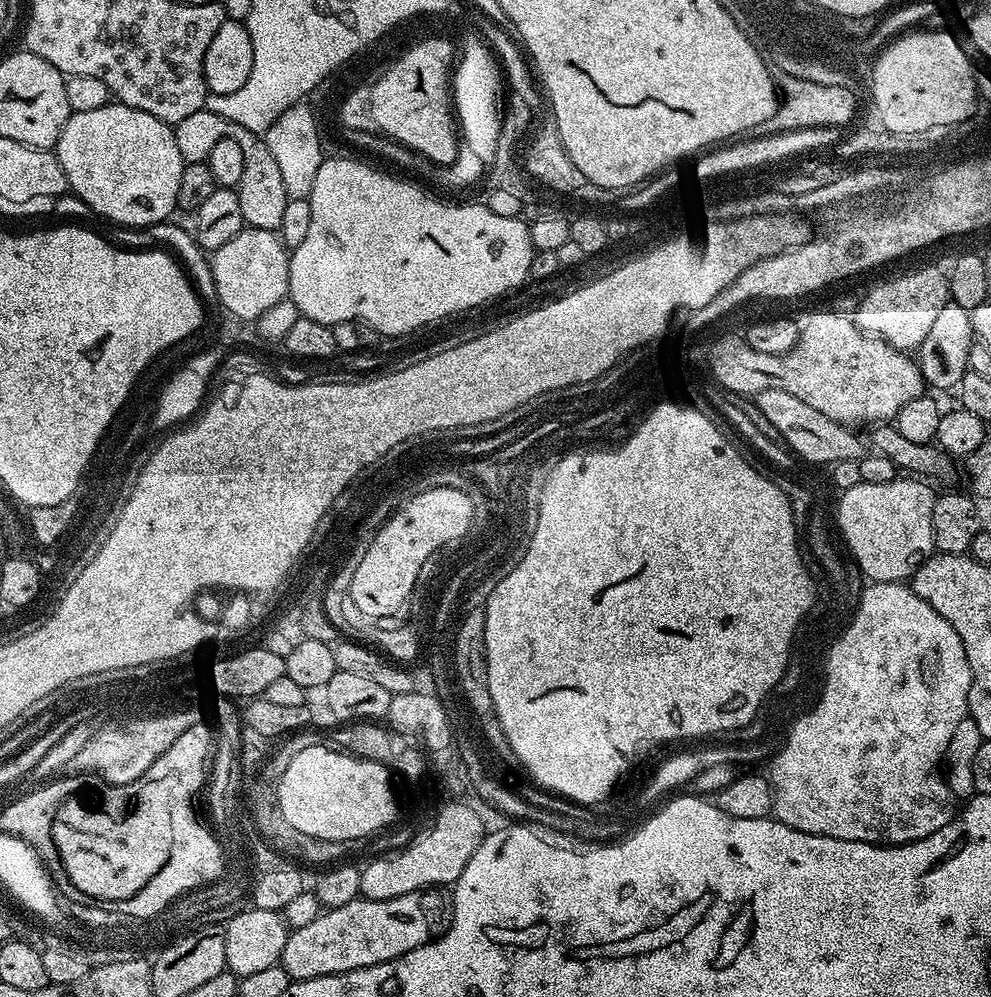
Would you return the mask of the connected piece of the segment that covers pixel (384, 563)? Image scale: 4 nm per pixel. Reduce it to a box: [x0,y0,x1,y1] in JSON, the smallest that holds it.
[348,487,472,618]

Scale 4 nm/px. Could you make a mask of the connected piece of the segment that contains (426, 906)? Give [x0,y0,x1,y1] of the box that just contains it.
[280,892,433,981]

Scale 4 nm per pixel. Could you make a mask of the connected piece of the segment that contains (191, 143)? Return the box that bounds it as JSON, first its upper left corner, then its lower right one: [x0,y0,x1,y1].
[173,108,290,231]

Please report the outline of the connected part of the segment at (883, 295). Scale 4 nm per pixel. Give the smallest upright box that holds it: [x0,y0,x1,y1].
[854,268,949,350]

